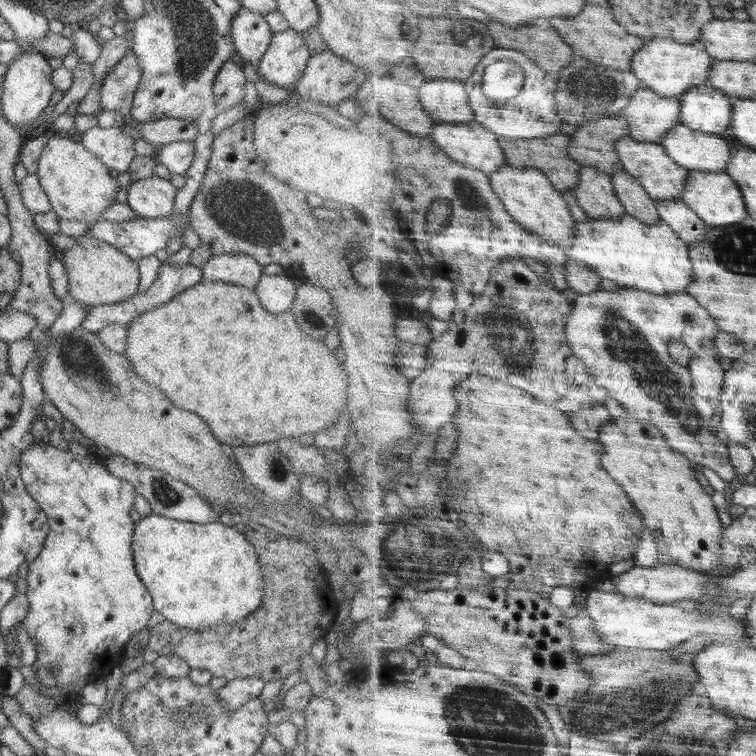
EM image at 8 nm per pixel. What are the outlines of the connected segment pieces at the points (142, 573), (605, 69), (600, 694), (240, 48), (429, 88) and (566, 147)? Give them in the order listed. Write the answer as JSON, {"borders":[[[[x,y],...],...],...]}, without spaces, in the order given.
{"borders":[[[[152,513],[134,524],[131,547],[136,572],[151,594],[153,607],[166,621],[204,631],[236,624],[262,604],[264,577],[260,561],[239,528],[220,520],[196,524]]],[[[578,56],[571,64],[555,75],[560,83],[560,90],[556,94],[560,105],[558,113],[566,123],[580,126],[586,122],[622,115],[632,98],[643,88],[642,79],[634,71],[616,70],[583,56]]],[[[626,649],[588,655],[582,660],[582,665],[586,665],[592,673],[596,684],[570,705],[558,706],[557,709],[571,731],[588,732],[600,738],[606,732],[612,742],[632,742],[656,726],[668,723],[682,698],[701,682],[700,673],[694,665],[696,656],[696,653],[686,653],[674,658],[670,651],[652,649]]],[[[242,7],[232,18],[232,39],[241,63],[258,62],[268,50],[272,36],[262,13]]],[[[429,79],[420,87],[424,106],[440,123],[471,123],[476,113],[471,105],[467,83],[456,79]]],[[[556,134],[556,136],[532,138],[532,140],[506,138],[504,136],[498,136],[498,138],[500,139],[500,145],[504,147],[504,151],[508,155],[508,164],[518,168],[542,169],[562,193],[574,193],[576,186],[580,184],[584,164],[571,157],[570,144],[574,142],[572,135]]]]}

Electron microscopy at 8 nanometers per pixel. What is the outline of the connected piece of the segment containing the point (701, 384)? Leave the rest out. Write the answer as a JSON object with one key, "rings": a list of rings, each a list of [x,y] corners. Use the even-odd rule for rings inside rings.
{"rings":[[[621,288],[617,292],[602,290],[593,294],[583,294],[574,303],[574,310],[568,316],[568,341],[576,346],[576,354],[592,366],[591,374],[600,380],[600,386],[610,388],[612,398],[618,400],[627,410],[642,420],[652,420],[656,428],[668,438],[670,446],[686,454],[692,462],[714,469],[724,480],[736,480],[738,468],[730,460],[730,448],[722,438],[716,438],[712,418],[706,418],[696,406],[696,392],[702,397],[717,402],[724,392],[727,374],[720,362],[720,352],[716,348],[716,336],[722,332],[718,321],[708,307],[704,308],[690,293],[670,295],[653,294],[644,290]],[[680,341],[688,344],[694,352],[691,364],[682,366],[671,355],[670,343]]]}

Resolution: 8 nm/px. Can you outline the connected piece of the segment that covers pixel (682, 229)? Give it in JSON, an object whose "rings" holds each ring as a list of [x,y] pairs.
{"rings":[[[658,200],[661,220],[686,243],[700,245],[710,233],[709,225],[683,200]]]}

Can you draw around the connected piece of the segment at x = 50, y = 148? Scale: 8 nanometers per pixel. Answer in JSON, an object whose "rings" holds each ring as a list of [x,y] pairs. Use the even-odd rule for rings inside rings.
{"rings":[[[50,131],[50,140],[38,158],[36,174],[54,211],[60,219],[93,223],[102,221],[102,214],[108,206],[116,204],[119,191],[116,177],[110,175],[108,167],[88,151],[81,142],[74,141],[70,135],[59,135]]]}

